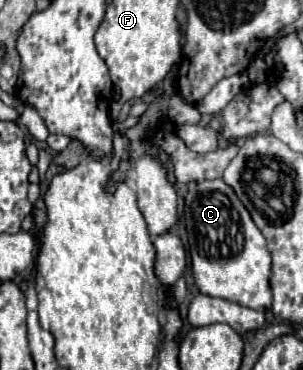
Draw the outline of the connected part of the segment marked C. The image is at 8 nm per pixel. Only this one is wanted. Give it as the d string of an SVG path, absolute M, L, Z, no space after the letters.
M205 179L189 185L189 191L185 195L185 227L189 237L189 253L193 263L195 285L203 295L235 301L243 307L257 311L267 311L271 307L271 287L269 287L271 253L267 249L265 237L253 225L249 211L241 205L241 201L237 201L237 195L233 193L233 189L229 189L229 185L225 185L223 179L213 181Z

